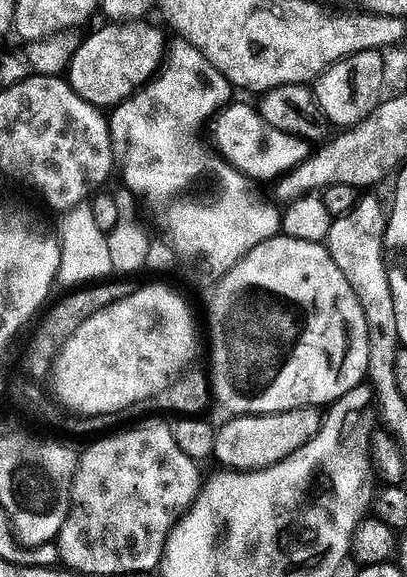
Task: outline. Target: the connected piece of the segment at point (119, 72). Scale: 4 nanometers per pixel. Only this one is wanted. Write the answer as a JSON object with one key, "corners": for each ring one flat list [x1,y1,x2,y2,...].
{"corners":[[110,22,106,26,107,28,102,28,81,41,68,71,68,79,70,78,68,87,76,90,82,101,90,106,98,104,98,96,110,96,132,80,140,79,142,71,148,65,148,59,142,52,134,52,134,48,130,48,130,44,138,44,138,40,142,40,142,36,134,32,130,22,123,24]]}

